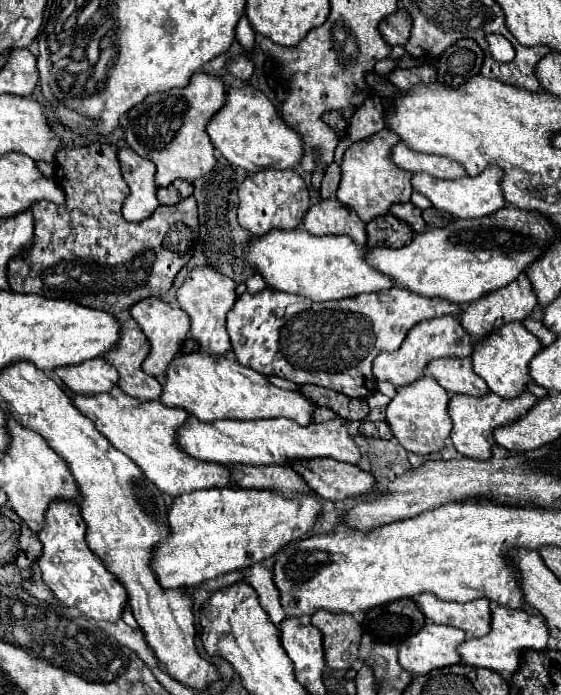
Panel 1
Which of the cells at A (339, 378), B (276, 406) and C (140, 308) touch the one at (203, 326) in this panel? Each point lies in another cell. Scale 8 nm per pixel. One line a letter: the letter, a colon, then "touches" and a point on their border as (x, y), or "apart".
A: touches (225, 324)
B: touches (210, 354)
C: touches (188, 318)

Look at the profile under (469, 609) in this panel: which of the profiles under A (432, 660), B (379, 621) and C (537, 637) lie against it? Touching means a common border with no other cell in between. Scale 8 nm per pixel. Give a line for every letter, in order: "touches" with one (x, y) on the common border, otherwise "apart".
A: touches (448, 625)
B: touches (420, 609)
C: touches (489, 629)

